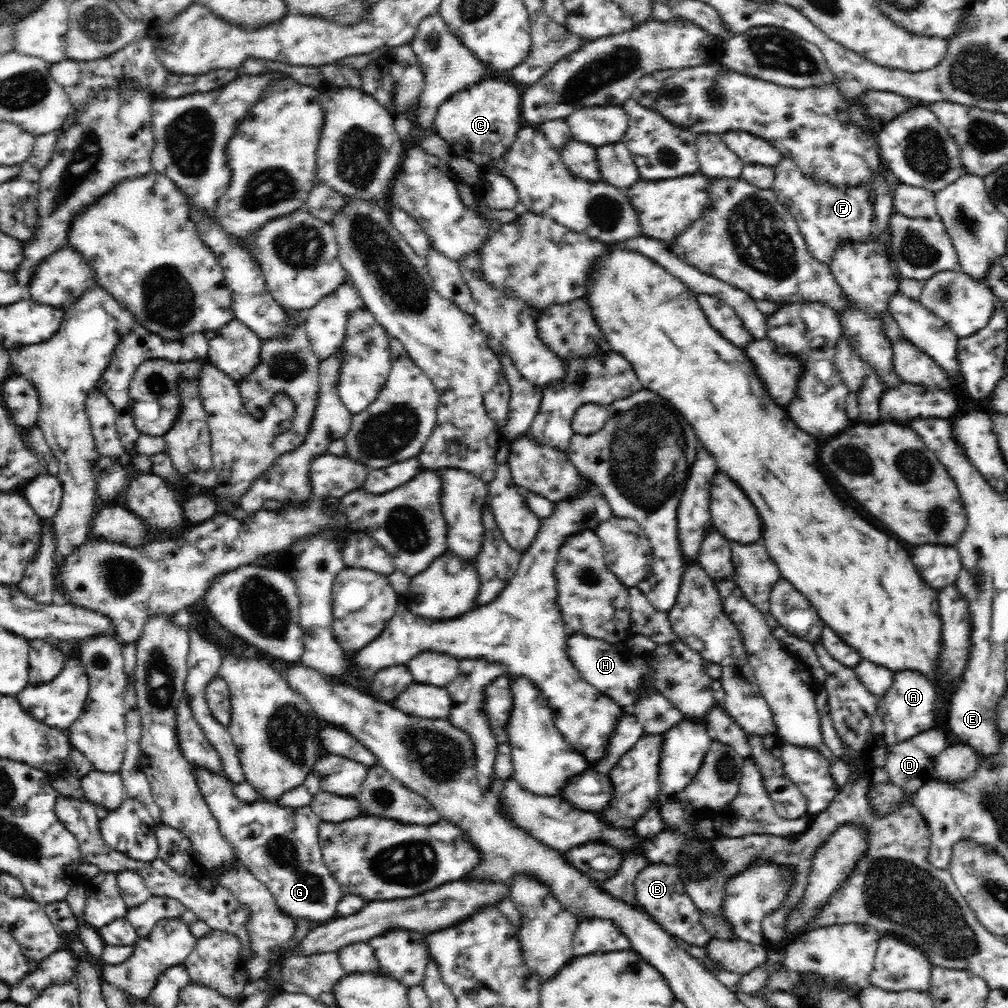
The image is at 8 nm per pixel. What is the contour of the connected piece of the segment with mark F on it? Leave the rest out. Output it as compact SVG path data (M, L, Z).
M788 157L782 159L778 166L773 167L773 170L775 171L775 178L771 190L777 195L777 200L782 206L790 211L790 214L796 219L798 229L804 238L810 255L820 262L828 264L834 256L836 246L846 241L878 239L880 236L885 235L890 228L890 220L894 210L891 181L887 177L886 167L885 176L876 178L870 184L854 188L835 188L834 185L815 183L814 180L804 177Z

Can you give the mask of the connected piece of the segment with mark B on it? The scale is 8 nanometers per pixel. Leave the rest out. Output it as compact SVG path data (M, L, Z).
M664 862L650 863L638 873L635 882L636 904L653 918L653 920L670 936L690 945L705 947L713 938L703 928L700 917L692 899L684 890L684 883L676 865Z

